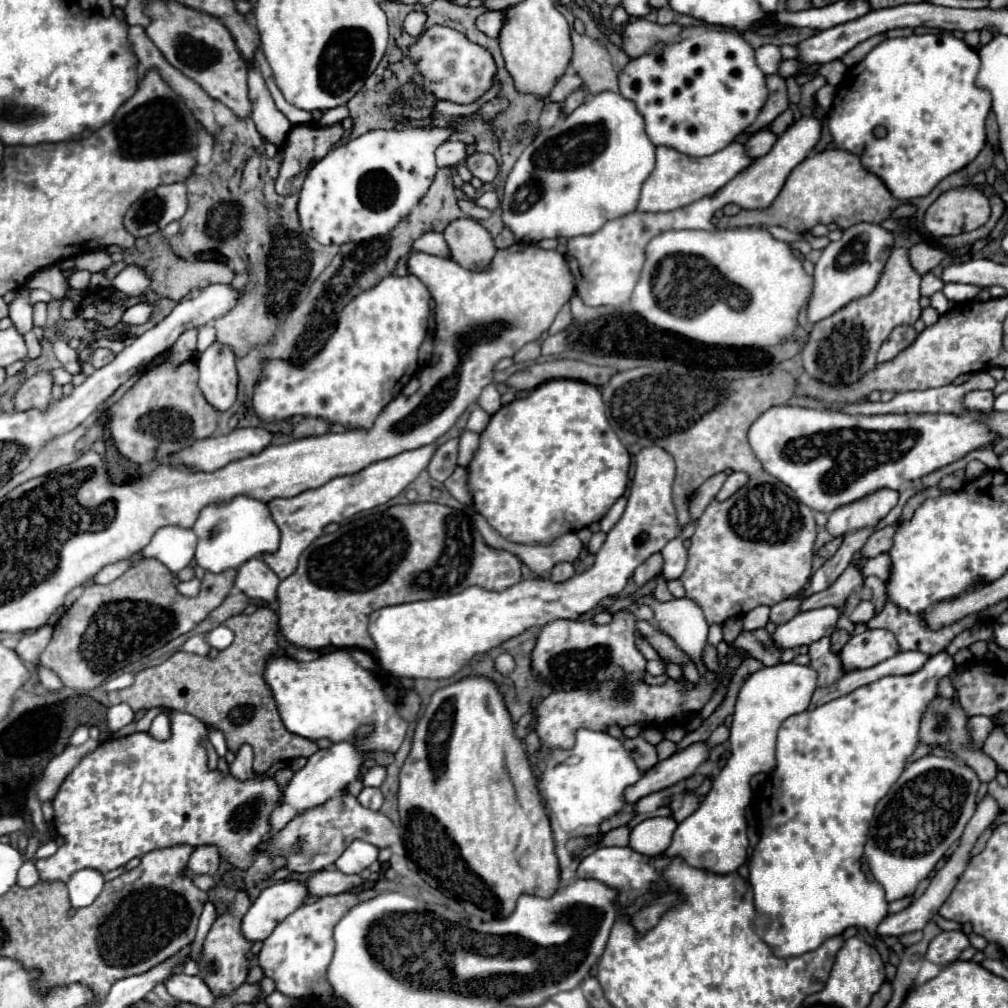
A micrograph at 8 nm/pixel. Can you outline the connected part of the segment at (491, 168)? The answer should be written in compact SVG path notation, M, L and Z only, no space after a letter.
M474 152L466 160L466 166L472 172L472 176L480 178L482 182L492 182L496 178L496 172L498 172L496 158L492 154L486 154L486 152Z

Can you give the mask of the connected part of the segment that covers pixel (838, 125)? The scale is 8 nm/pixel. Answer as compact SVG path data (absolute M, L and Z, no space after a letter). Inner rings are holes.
M952 32L882 40L862 62L848 68L844 80L838 84L834 104L826 116L836 148L860 156L866 170L880 176L896 198L910 200L926 196L942 178L968 166L986 146L984 122L992 108L992 96L986 88L976 86L978 70L978 52L964 40L958 40ZM876 126L888 130L886 138L872 136Z

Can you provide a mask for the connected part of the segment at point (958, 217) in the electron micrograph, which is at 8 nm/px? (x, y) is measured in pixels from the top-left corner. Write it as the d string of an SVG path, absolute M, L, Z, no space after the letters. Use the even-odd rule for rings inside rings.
M972 184L952 188L936 198L924 214L924 232L934 240L972 232L990 218L990 202Z

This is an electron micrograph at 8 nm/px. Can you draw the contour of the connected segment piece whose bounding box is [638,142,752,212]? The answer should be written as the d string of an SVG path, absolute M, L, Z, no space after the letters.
M732 142L724 150L704 156L704 158L690 158L672 148L658 146L656 148L656 168L642 184L642 202L638 202L638 210L668 212L668 210L682 208L694 200L700 200L702 196L710 196L710 194L718 192L722 186L726 186L726 182L730 182L750 164L752 164L752 158L746 158L746 148L740 142Z

